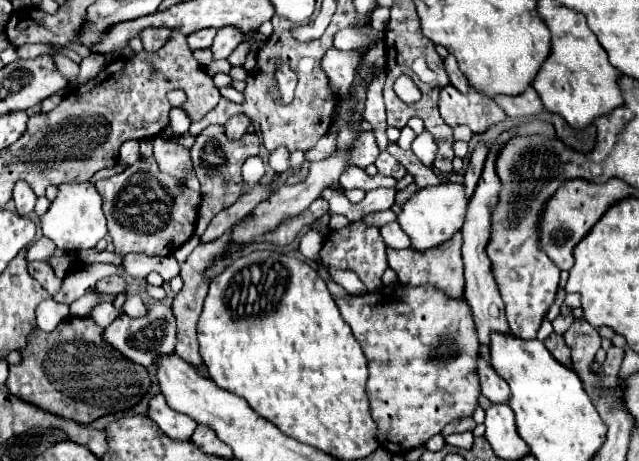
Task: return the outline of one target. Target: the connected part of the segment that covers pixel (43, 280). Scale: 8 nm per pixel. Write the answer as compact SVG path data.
M32 261L32 263L28 263L28 273L30 273L50 295L58 293L60 287L62 287L62 281L54 275L52 267L50 267L46 261Z

